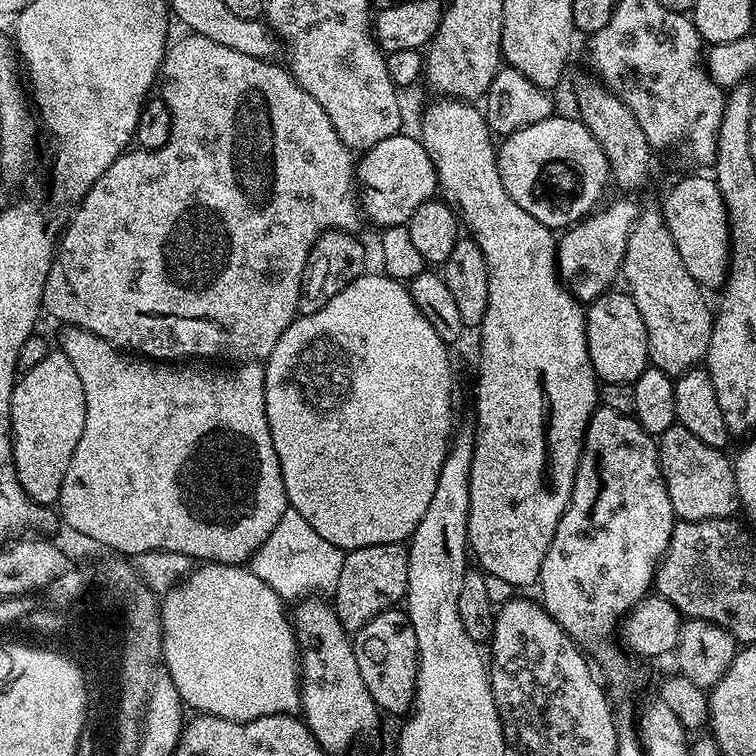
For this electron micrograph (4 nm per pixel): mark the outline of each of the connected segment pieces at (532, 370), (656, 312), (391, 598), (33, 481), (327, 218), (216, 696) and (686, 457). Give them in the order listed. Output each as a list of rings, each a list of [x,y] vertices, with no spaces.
[[[436,98],[436,101],[420,116],[420,132],[418,139],[421,146],[430,154],[430,162],[434,162],[436,182],[441,197],[456,211],[456,215],[467,235],[475,240],[482,250],[482,258],[486,258],[488,267],[488,309],[482,318],[478,329],[480,335],[480,377],[476,380],[476,445],[474,446],[474,462],[470,470],[470,514],[468,515],[468,547],[481,569],[494,578],[513,585],[516,590],[522,590],[527,584],[535,585],[540,578],[542,558],[546,558],[546,550],[550,550],[550,542],[554,538],[554,530],[558,530],[558,522],[570,502],[570,494],[574,486],[574,478],[578,470],[580,452],[584,449],[584,435],[592,413],[598,407],[598,381],[596,371],[590,362],[590,354],[586,346],[585,309],[560,280],[556,271],[557,237],[553,229],[542,226],[538,218],[530,218],[510,194],[506,194],[506,186],[502,186],[502,178],[496,165],[497,145],[494,143],[494,133],[489,128],[483,111],[475,103],[463,98]]]
[[[659,207],[637,215],[626,242],[622,280],[628,283],[626,291],[646,322],[651,367],[673,378],[697,367],[708,355],[714,312],[704,301],[705,289],[686,270]]]
[[[403,543],[349,549],[343,558],[338,585],[332,593],[332,605],[343,628],[354,634],[371,618],[399,605],[407,595],[408,580],[409,556]]]
[[[58,350],[49,351],[48,356],[33,368],[27,369],[17,379],[10,402],[12,415],[12,461],[16,467],[18,482],[22,490],[36,504],[52,506],[59,501],[62,478],[70,470],[70,458],[78,450],[78,438],[82,438],[82,426],[86,426],[86,390],[82,390],[82,378],[70,363],[70,358]]]
[[[184,34],[181,40],[173,39],[169,43],[164,53],[164,60],[160,63],[158,92],[166,102],[166,106],[170,110],[170,118],[172,119],[170,138],[166,142],[166,146],[162,146],[153,152],[143,150],[129,150],[125,152],[123,156],[119,156],[108,167],[106,174],[102,174],[102,178],[98,178],[98,182],[94,182],[94,186],[90,186],[88,193],[80,197],[78,203],[75,205],[75,208],[77,207],[76,213],[73,214],[72,221],[69,222],[68,229],[64,232],[64,237],[61,240],[59,237],[58,240],[58,251],[55,253],[52,268],[48,272],[46,286],[44,287],[43,311],[47,315],[49,312],[54,319],[60,320],[59,323],[61,325],[73,324],[82,330],[90,330],[90,334],[98,334],[98,338],[110,342],[118,349],[127,350],[129,353],[139,354],[157,362],[180,362],[185,358],[200,358],[196,356],[205,356],[208,359],[205,361],[208,362],[267,361],[268,355],[274,350],[274,346],[278,346],[278,338],[282,338],[282,334],[290,327],[298,315],[296,307],[298,306],[300,283],[302,282],[302,274],[306,270],[306,262],[308,261],[308,255],[314,246],[314,242],[324,232],[335,230],[356,234],[361,231],[359,228],[360,220],[362,221],[362,212],[358,207],[358,184],[354,179],[356,164],[354,163],[353,149],[344,145],[342,138],[338,138],[338,130],[334,130],[334,122],[330,122],[330,118],[326,118],[326,110],[322,110],[322,106],[318,106],[318,102],[314,102],[314,98],[310,98],[310,94],[306,94],[306,90],[302,90],[298,86],[298,82],[292,77],[292,73],[288,71],[287,67],[280,65],[279,68],[276,62],[272,60],[250,58],[250,54],[238,54],[238,50],[230,50],[230,46],[218,46],[218,42],[210,42],[210,38],[206,38],[205,36]]]
[[[211,562],[201,563],[199,566],[193,567],[192,571],[176,584],[168,592],[163,593],[160,600],[160,628],[164,631],[162,634],[162,664],[166,669],[166,673],[173,680],[174,686],[177,687],[178,694],[180,695],[183,703],[187,705],[189,709],[195,710],[200,714],[207,714],[209,716],[217,716],[218,718],[226,718],[227,720],[253,720],[254,718],[262,718],[263,716],[269,716],[270,714],[282,714],[287,712],[289,714],[296,714],[300,712],[300,654],[296,647],[296,634],[292,626],[292,622],[289,613],[284,613],[286,608],[285,601],[280,599],[278,594],[274,594],[274,590],[270,590],[270,586],[266,586],[266,582],[262,582],[262,578],[258,578],[258,574],[252,572],[251,567],[241,566],[239,564],[214,564]]]
[[[680,423],[670,426],[658,437],[660,469],[670,494],[670,506],[681,520],[726,520],[737,515],[740,495],[736,485],[736,470],[731,459],[714,446],[706,446]]]

